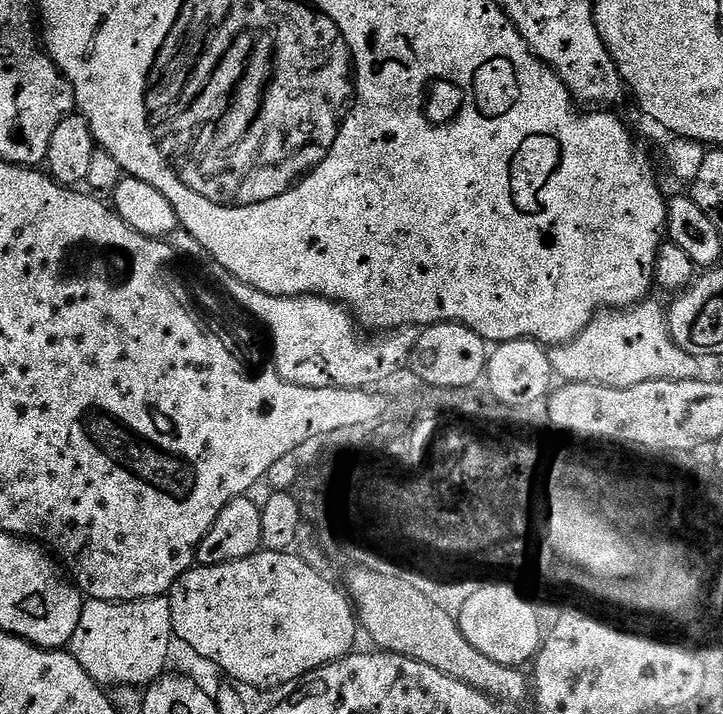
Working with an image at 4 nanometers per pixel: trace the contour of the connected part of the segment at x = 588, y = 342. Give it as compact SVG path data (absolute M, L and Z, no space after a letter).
M645 298L639 304L627 310L605 310L593 316L590 326L582 334L574 337L569 344L551 349L552 371L561 381L570 384L597 384L611 388L629 388L642 386L642 382L655 380L694 380L701 375L701 361L691 356L678 342L674 342L668 329L668 317L665 305L653 298Z

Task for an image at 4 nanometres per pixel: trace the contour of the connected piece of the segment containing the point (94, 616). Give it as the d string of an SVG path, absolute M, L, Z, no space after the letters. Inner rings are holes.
M167 596L149 600L84 600L78 630L70 645L72 657L101 686L141 684L147 686L165 675L168 650L174 642L172 615Z

